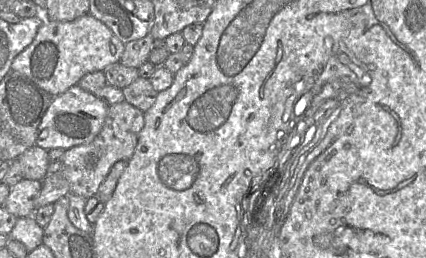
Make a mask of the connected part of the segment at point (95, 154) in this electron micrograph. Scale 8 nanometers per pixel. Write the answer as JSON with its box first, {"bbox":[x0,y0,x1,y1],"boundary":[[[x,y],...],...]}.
{"bbox":[61,100,144,199],"boundary":[[[125,100],[108,107],[103,126],[88,144],[65,150],[61,172],[70,185],[70,193],[85,199],[96,195],[99,186],[111,167],[118,161],[128,161],[137,145],[140,131],[144,127],[144,113]]]}

